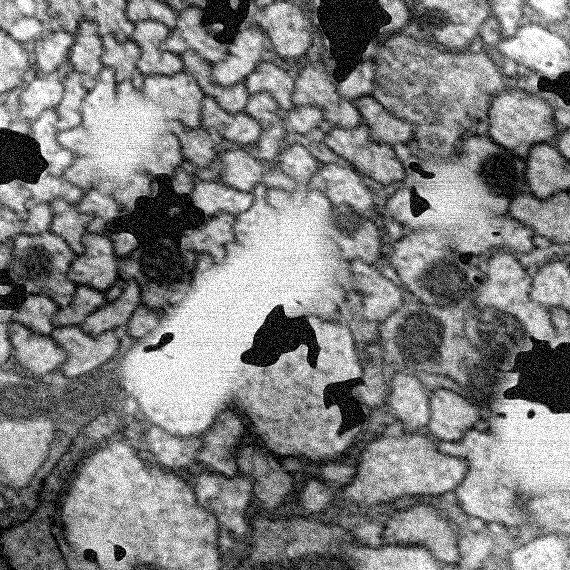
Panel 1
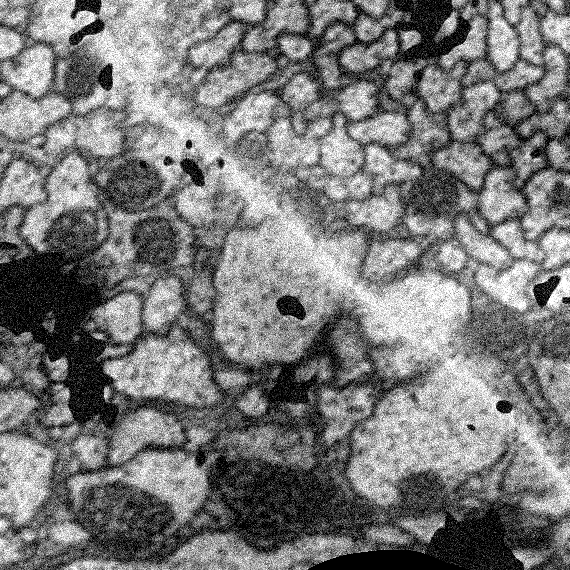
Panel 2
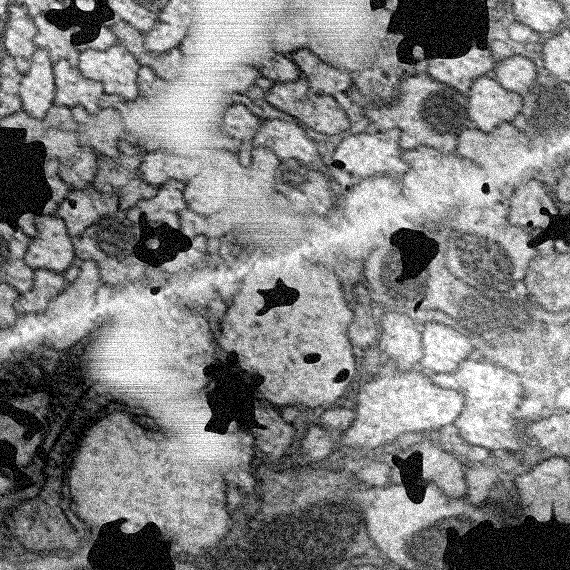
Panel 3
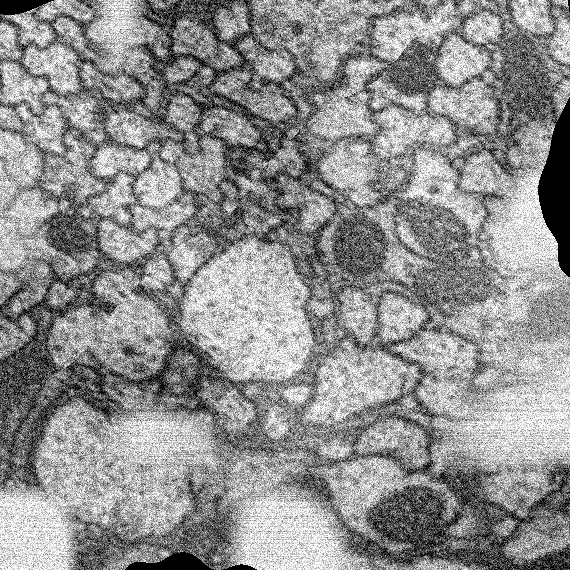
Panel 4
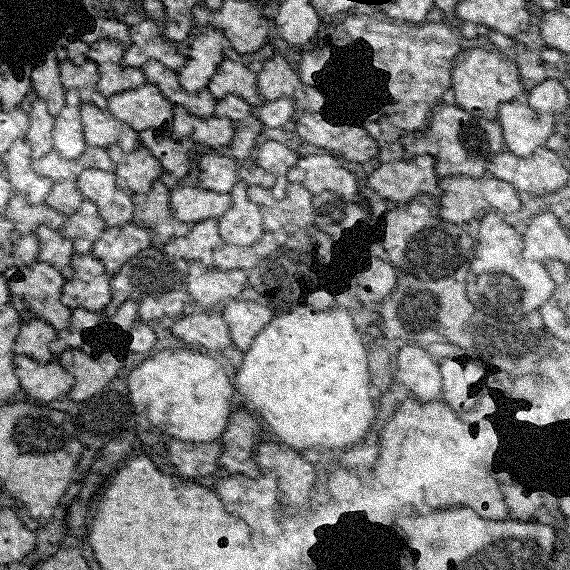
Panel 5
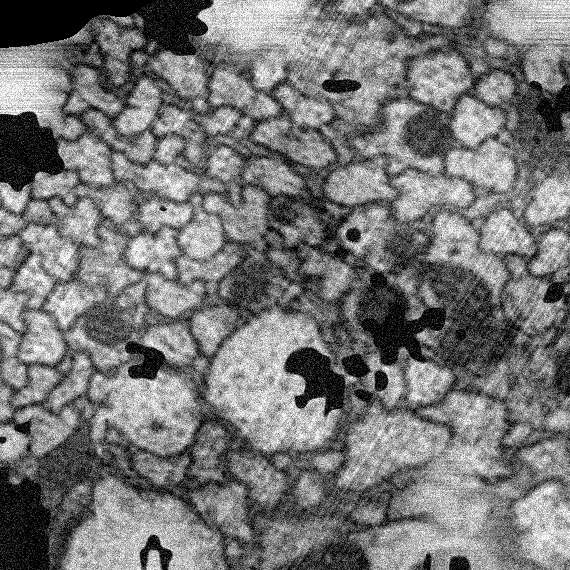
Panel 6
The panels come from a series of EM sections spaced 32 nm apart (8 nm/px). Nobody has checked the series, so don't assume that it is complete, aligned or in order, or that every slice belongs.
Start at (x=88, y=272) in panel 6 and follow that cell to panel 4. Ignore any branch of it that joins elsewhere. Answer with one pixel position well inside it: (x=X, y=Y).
(x=67, y=177)

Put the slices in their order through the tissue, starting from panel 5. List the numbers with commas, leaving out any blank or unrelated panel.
5, 2, 1, 3, 6, 4

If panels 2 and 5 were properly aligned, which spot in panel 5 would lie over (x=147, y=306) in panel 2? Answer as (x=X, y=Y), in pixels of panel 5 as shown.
(x=433, y=374)

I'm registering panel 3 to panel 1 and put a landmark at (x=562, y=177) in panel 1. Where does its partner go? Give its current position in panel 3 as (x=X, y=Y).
(x=506, y=108)

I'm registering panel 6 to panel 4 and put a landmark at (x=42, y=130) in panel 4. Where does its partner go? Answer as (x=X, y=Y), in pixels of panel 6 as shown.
(x=75, y=223)

